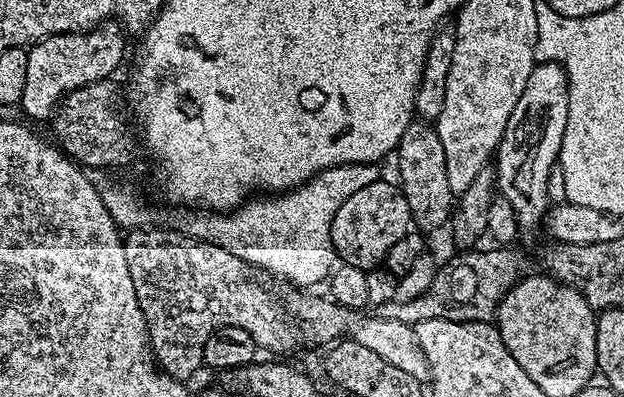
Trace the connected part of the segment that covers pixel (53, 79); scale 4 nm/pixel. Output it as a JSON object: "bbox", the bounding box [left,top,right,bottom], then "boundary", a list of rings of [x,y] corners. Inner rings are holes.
{"bbox":[19,23,127,120],"boundary":[[[99,23],[89,31],[73,31],[63,35],[49,35],[33,44],[27,52],[27,76],[19,106],[32,119],[49,120],[58,104],[71,92],[84,85],[111,78],[126,55],[127,32],[121,23]]]}

